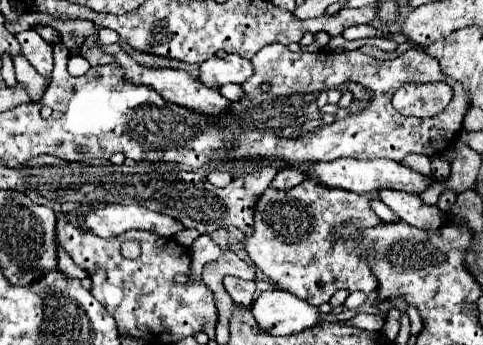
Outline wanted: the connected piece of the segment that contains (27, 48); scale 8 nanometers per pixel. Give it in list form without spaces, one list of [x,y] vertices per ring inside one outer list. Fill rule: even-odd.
[[[33,29],[19,34],[16,38],[21,46],[22,54],[42,76],[49,76],[53,72],[53,50],[51,46]]]

